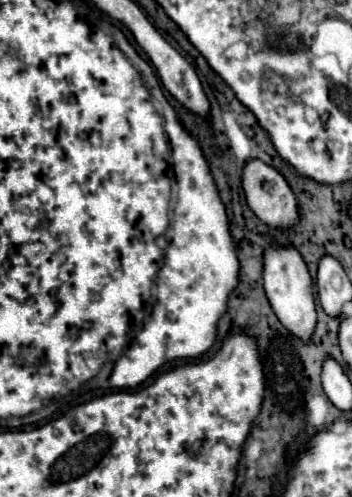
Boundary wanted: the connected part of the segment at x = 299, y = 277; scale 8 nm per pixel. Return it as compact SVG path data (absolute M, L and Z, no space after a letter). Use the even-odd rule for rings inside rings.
M276 244L276 246L270 246L268 250L264 250L264 290L266 290L270 306L276 312L278 320L294 336L308 340L316 326L312 278L310 278L304 258L300 258L300 252L292 244L288 244L288 246Z

